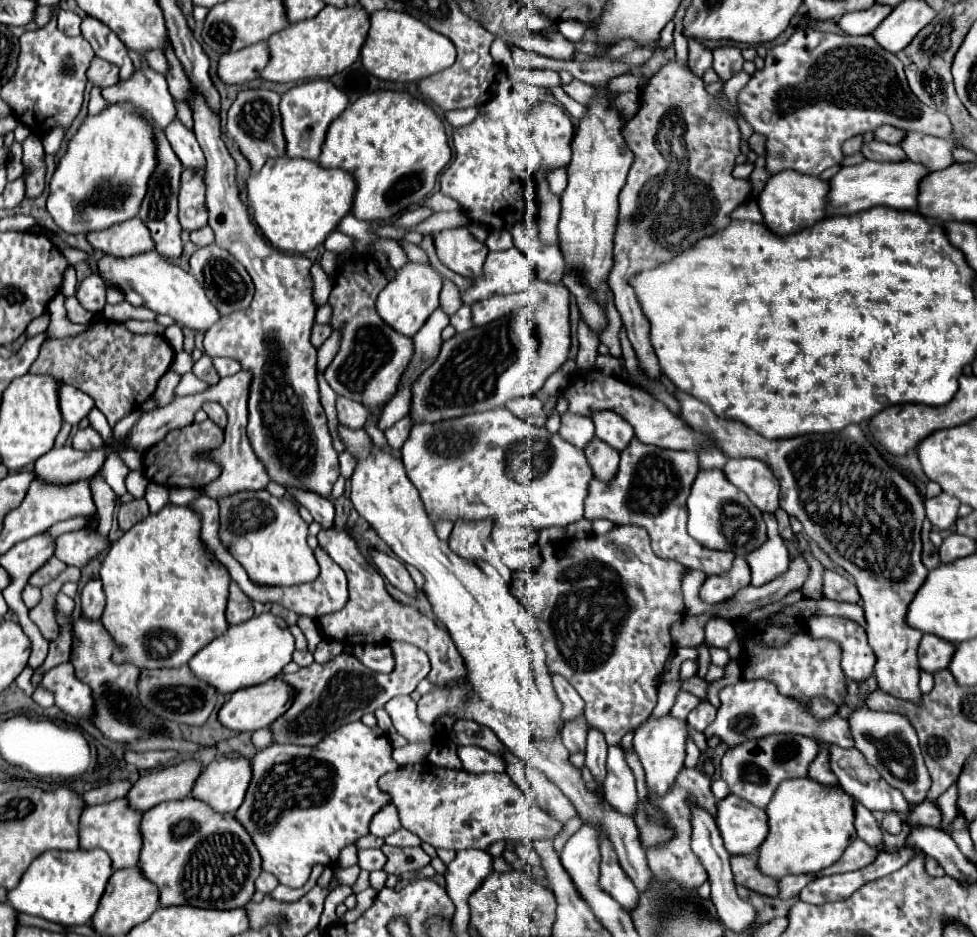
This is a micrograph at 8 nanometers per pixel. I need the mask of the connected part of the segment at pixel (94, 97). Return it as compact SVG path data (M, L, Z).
M93 87L91 89L91 99L89 99L89 113L95 115L99 111L103 111L107 105L107 101L101 97L101 89L99 87Z

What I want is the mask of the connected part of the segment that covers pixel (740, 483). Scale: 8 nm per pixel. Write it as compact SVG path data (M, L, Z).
M727 459L723 475L735 487L749 495L751 503L765 511L775 513L779 507L779 483L771 469L757 459Z

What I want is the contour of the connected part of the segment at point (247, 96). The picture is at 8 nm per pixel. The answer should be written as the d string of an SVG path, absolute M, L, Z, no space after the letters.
M245 89L237 95L227 113L227 133L251 165L251 173L259 173L267 157L279 157L285 153L285 137L281 129L279 95L267 89Z

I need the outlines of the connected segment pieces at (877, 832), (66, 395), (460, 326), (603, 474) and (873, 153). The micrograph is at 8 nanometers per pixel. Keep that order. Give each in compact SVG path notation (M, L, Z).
M857 805L855 827L857 827L857 837L863 839L867 845L879 847L883 843L883 833L881 833L881 829L879 829L873 813L869 809L865 809L863 805Z
M61 385L59 397L61 397L63 419L71 425L79 425L79 421L85 419L89 411L95 407L95 401L73 385Z
M463 305L459 307L453 315L451 315L451 325L457 329L457 333L463 333L467 329L473 327L473 321L471 321L471 307Z
M595 437L591 445L585 449L585 455L587 455L587 463L591 465L593 479L611 483L615 473L619 471L619 451L611 449L601 439Z
M877 139L863 143L861 153L865 155L865 159L873 159L873 161L903 161L903 159L907 159L899 145L883 143L883 141L877 141Z

